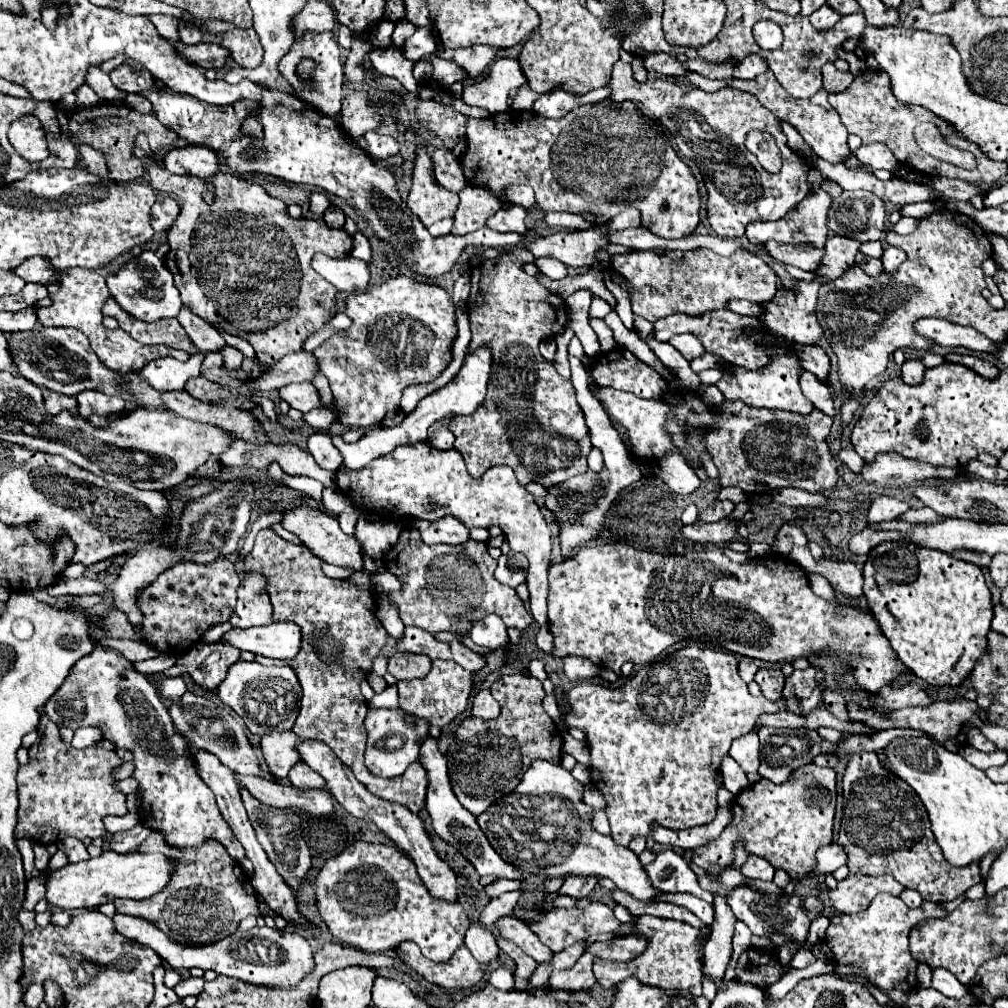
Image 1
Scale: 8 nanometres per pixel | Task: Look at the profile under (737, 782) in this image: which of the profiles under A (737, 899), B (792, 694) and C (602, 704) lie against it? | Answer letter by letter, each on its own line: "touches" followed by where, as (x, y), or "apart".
A: apart
B: apart
C: touches (719, 771)

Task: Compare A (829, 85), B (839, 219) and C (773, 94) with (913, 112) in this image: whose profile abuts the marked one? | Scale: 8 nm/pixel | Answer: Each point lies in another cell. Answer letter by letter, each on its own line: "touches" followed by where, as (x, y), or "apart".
A: touches (843, 90)
B: apart
C: touches (838, 114)

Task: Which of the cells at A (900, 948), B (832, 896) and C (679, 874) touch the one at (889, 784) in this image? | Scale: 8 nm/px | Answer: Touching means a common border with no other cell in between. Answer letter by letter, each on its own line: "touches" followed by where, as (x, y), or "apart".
A: touches (931, 901)
B: touches (880, 874)
C: apart

